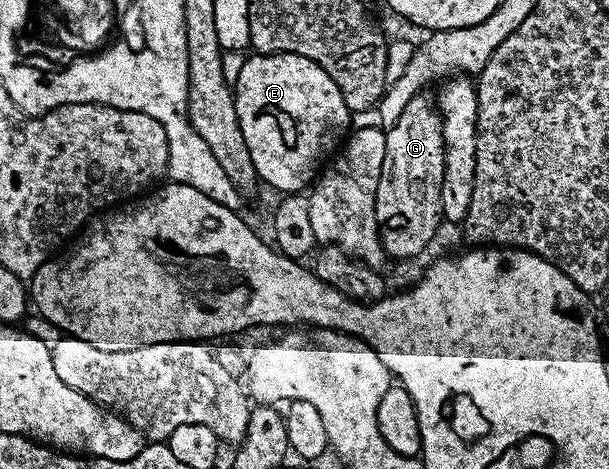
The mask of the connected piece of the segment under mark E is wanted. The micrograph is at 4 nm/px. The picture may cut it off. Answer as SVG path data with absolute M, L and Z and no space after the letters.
M281 52L280 54L272 54L271 56L250 54L250 57L243 62L242 69L238 72L238 81L236 79L233 81L232 91L236 114L240 122L240 130L244 134L244 142L248 142L248 154L252 154L252 166L256 166L256 174L259 181L265 187L267 184L268 187L275 188L278 194L298 194L303 190L309 189L315 183L320 169L327 163L328 158L335 155L340 141L347 135L348 129L351 127L350 119L352 119L352 113L348 105L344 102L344 94L340 94L340 86L336 86L336 82L332 82L332 78L328 78L328 74L316 62L312 62L300 54Z

